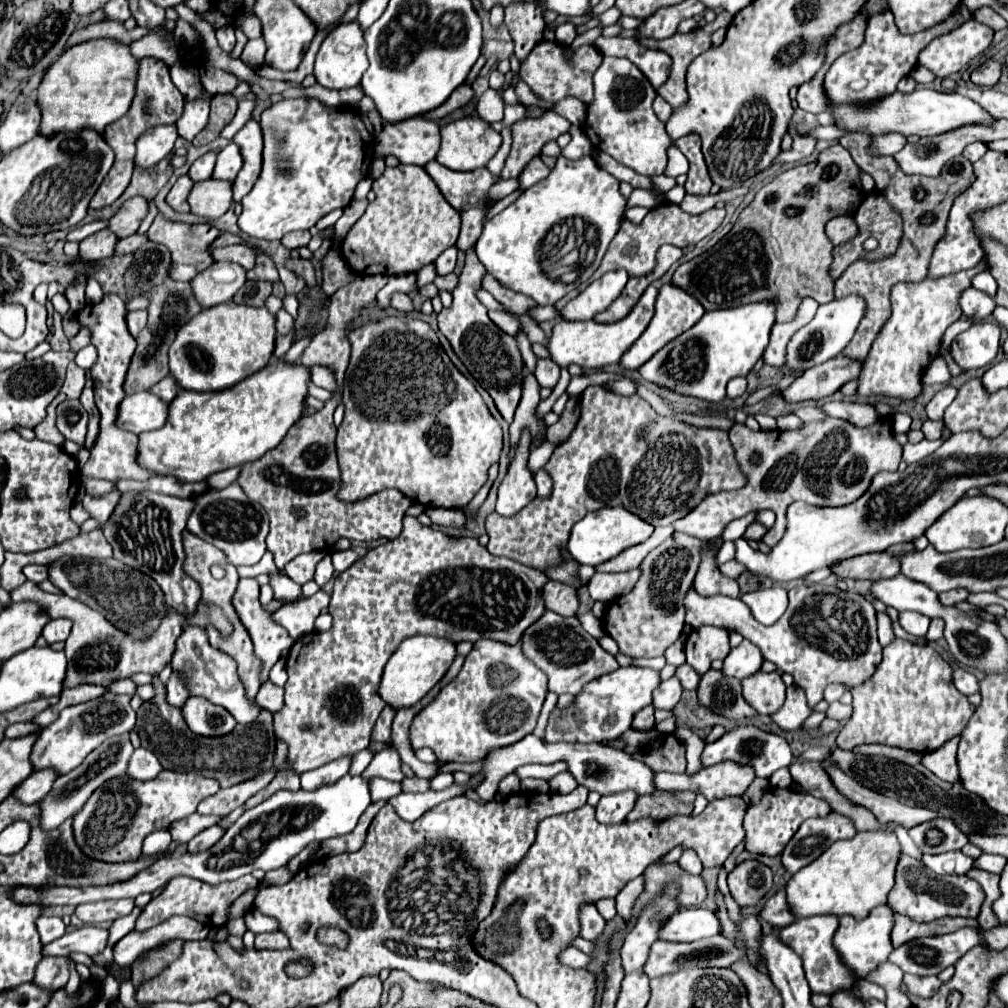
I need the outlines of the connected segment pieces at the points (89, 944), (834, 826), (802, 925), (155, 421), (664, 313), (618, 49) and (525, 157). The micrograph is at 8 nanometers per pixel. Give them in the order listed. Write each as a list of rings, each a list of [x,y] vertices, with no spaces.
[[[82,926],[42,946],[42,956],[68,956],[70,952],[84,952],[96,956],[106,948],[108,930],[96,926]]]
[[[830,812],[826,818],[806,820],[790,840],[790,846],[782,852],[782,864],[790,874],[796,874],[800,868],[814,862],[836,840],[854,836],[854,822],[838,812]]]
[[[798,918],[790,926],[782,928],[780,938],[802,958],[804,962],[804,972],[810,982],[812,992],[824,992],[824,994],[834,994],[838,990],[850,990],[854,984],[854,978],[850,978],[850,970],[842,966],[842,958],[838,958],[838,952],[834,950],[832,936],[834,930],[838,928],[838,918]]]
[[[138,392],[122,400],[120,414],[118,414],[118,426],[134,434],[158,430],[156,426],[166,424],[166,418],[168,418],[166,410],[168,410],[168,404],[162,402],[156,394]]]
[[[664,284],[660,290],[658,290],[658,298],[656,298],[656,314],[650,322],[650,326],[646,328],[646,332],[634,342],[634,346],[622,356],[620,360],[620,366],[622,368],[628,368],[628,370],[634,370],[634,368],[640,368],[644,362],[648,362],[662,346],[666,346],[670,340],[674,340],[676,336],[680,336],[682,332],[690,330],[702,316],[704,316],[704,306],[692,296],[688,294],[686,290],[674,286],[674,284]]]
[[[598,36],[594,46],[604,54],[604,56],[624,56],[628,58],[634,66],[640,68],[640,72],[650,80],[654,88],[662,86],[668,80],[672,60],[668,54],[660,50],[650,50],[644,48],[638,40],[632,38],[608,38],[608,36]]]
[[[546,111],[541,117],[534,118],[534,120],[520,120],[516,124],[512,124],[512,150],[510,150],[510,156],[506,158],[506,164],[504,164],[504,170],[502,170],[502,178],[516,178],[522,174],[522,170],[526,168],[526,164],[534,158],[534,156],[540,156],[540,148],[548,142],[548,140],[556,140],[560,134],[568,132],[570,128],[570,122],[564,120],[564,117],[556,114],[552,111]]]

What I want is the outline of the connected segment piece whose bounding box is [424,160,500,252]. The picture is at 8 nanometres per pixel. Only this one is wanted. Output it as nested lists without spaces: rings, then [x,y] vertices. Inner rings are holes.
[[[436,160],[428,162],[424,170],[430,174],[430,178],[436,182],[440,192],[444,194],[444,198],[450,202],[452,208],[458,210],[458,214],[462,218],[462,228],[460,228],[460,236],[458,236],[458,242],[456,242],[458,250],[462,250],[462,252],[470,250],[482,234],[486,212],[492,206],[490,188],[500,180],[500,176],[494,176],[488,168],[478,168],[478,170],[472,170],[472,172],[454,172],[450,168],[438,164]],[[480,202],[482,202],[482,210],[480,210]]]

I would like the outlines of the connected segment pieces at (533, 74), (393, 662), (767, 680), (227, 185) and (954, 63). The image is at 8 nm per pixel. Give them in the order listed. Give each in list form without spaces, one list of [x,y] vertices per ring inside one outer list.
[[[542,40],[534,46],[526,62],[520,66],[520,78],[532,88],[534,94],[538,94],[546,102],[560,102],[568,96],[574,96],[582,100],[584,104],[590,104],[594,100],[593,76],[596,68],[602,64],[602,54],[594,46],[580,46],[572,58],[572,62],[566,62],[562,56],[562,46],[556,42]]]
[[[432,636],[406,638],[384,668],[380,684],[382,700],[396,710],[416,704],[448,672],[454,658],[456,658],[456,644],[446,638],[432,638]]]
[[[756,672],[742,680],[742,694],[758,714],[774,714],[784,704],[784,692],[778,672]]]
[[[214,178],[196,182],[188,202],[190,202],[192,214],[209,219],[219,218],[234,204],[232,182],[214,180]]]
[[[968,18],[958,28],[934,39],[919,54],[918,63],[932,70],[938,78],[960,72],[972,58],[982,54],[990,46],[994,32],[982,22]]]

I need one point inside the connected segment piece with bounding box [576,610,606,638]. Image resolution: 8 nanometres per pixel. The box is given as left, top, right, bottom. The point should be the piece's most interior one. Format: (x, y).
(590, 623)

